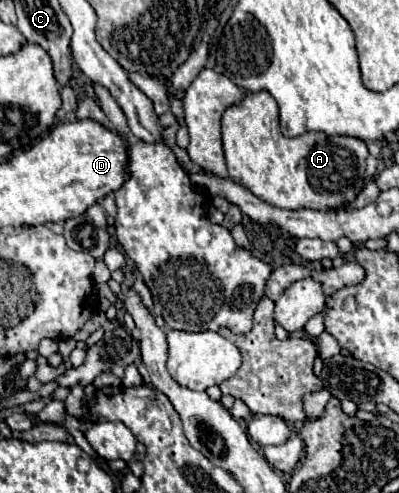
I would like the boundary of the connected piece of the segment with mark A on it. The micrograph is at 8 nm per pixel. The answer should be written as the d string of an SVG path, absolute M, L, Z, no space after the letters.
M266 91L244 95L240 105L234 105L224 111L222 141L224 141L224 155L226 155L230 179L240 181L256 197L282 209L328 209L328 211L342 209L346 201L358 197L358 193L366 183L364 171L366 171L368 149L364 141L354 137L326 137L324 133L316 133L316 131L308 131L292 139L284 137L278 125L278 105L274 97Z

